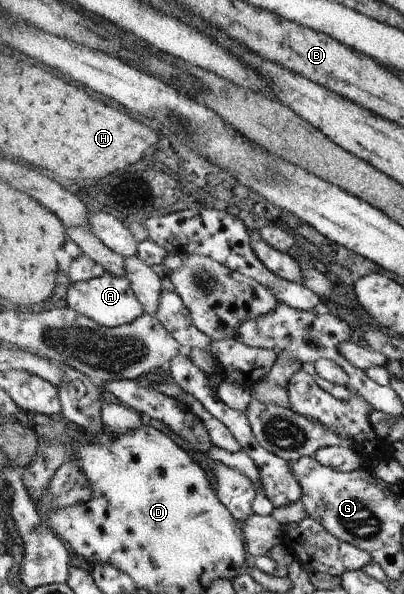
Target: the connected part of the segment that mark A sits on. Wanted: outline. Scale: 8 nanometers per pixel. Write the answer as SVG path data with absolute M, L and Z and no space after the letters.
M109 272L99 278L73 282L68 290L67 301L76 312L97 320L101 326L107 326L109 329L133 323L146 313L145 305L137 296L133 281L128 276L115 276Z

